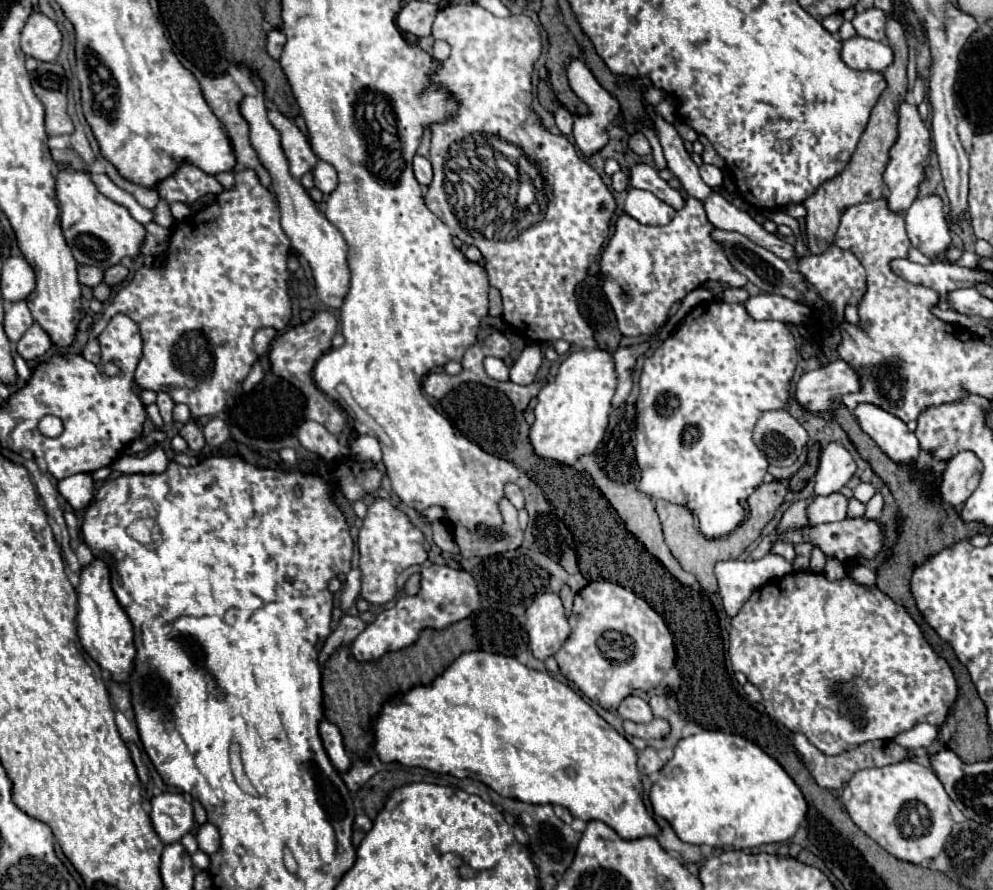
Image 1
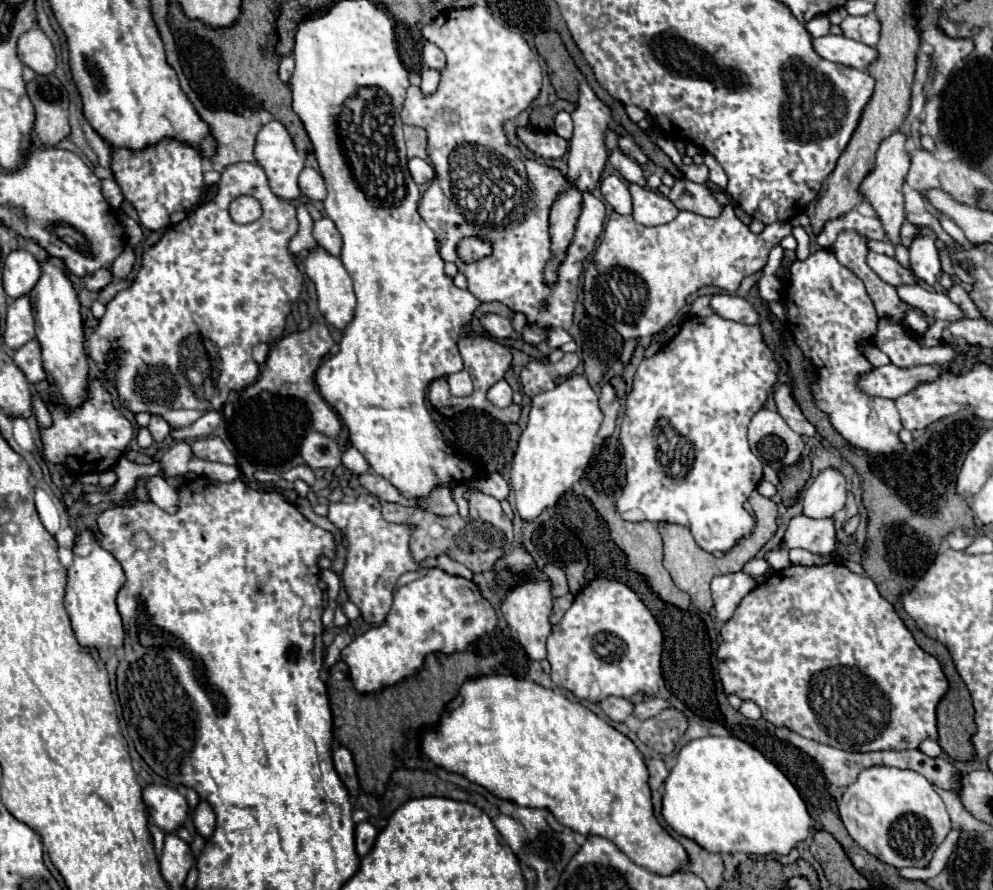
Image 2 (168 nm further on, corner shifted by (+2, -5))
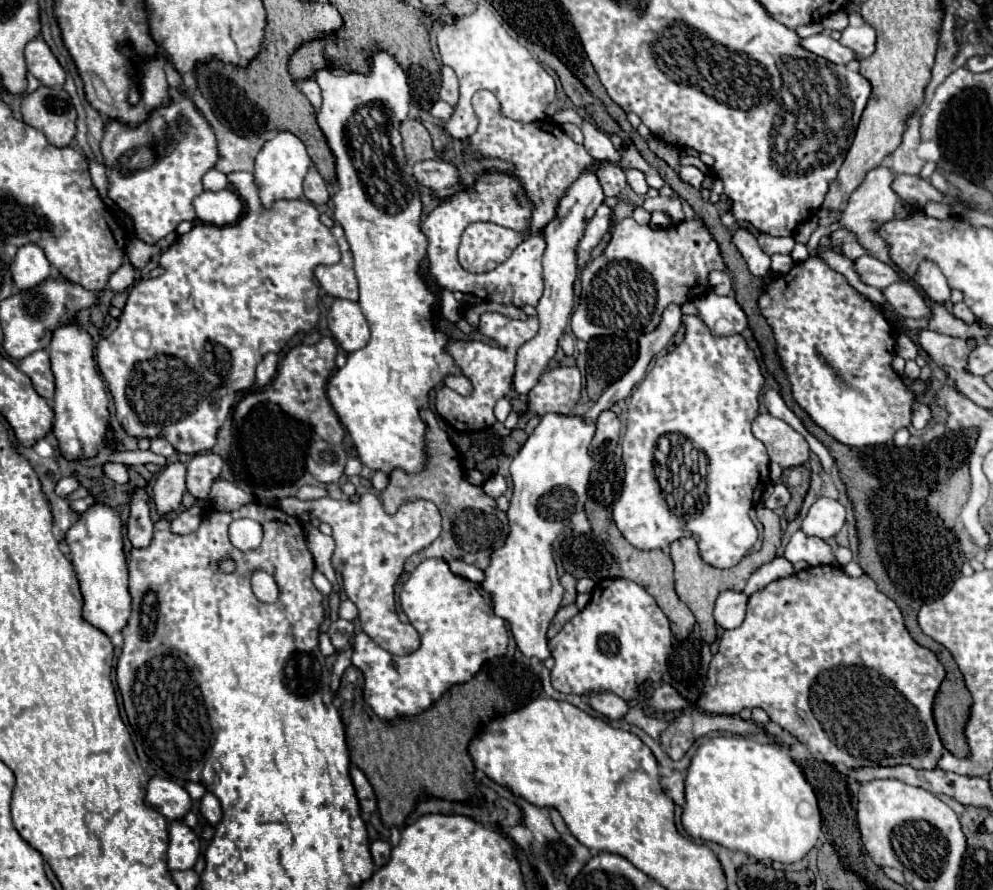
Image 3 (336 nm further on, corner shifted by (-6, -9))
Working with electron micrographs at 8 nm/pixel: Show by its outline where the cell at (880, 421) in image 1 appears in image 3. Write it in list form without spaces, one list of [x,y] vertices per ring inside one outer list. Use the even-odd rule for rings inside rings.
[[[809,258],[791,268],[785,276],[775,276],[759,298],[759,308],[773,328],[783,368],[789,376],[791,390],[801,408],[835,440],[847,446],[865,448],[891,444],[897,430],[907,428],[913,394],[909,394],[893,372],[891,360],[895,356],[895,330],[877,312],[877,308],[857,292],[843,274],[831,270],[823,258]]]

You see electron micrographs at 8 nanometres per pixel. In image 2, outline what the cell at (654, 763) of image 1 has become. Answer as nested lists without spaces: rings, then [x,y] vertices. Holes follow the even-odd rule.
[[[653,758],[647,764],[647,768],[649,768],[649,788],[651,790],[659,790],[661,784],[665,782],[665,778],[669,776],[669,770],[667,770],[665,762],[661,758]]]

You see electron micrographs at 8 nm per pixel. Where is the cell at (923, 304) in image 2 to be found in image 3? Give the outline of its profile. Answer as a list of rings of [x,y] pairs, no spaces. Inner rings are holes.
[[[897,282],[883,290],[883,296],[901,318],[927,318],[931,310],[911,282]]]

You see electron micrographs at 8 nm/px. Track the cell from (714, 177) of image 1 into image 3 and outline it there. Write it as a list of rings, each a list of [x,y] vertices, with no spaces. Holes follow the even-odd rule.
[[[681,166],[679,168],[679,176],[681,176],[683,182],[687,182],[687,184],[691,184],[695,188],[701,188],[701,182],[705,178],[705,174],[695,166]]]

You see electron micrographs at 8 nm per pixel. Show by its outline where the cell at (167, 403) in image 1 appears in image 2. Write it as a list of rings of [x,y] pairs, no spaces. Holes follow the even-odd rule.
[[[151,416],[151,422],[149,422],[149,432],[151,432],[151,438],[153,438],[153,442],[163,442],[167,436],[169,436],[169,432],[171,432],[171,428],[169,428],[169,424],[165,424],[165,420],[161,420],[161,416]]]

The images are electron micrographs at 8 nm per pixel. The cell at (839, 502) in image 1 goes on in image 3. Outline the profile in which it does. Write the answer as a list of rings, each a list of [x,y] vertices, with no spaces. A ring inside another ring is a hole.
[[[797,530],[789,544],[785,546],[783,556],[789,562],[799,562],[805,560],[809,566],[819,566],[819,564],[833,564],[835,562],[835,552],[829,546],[827,540],[815,538],[815,536],[805,536],[805,532]]]

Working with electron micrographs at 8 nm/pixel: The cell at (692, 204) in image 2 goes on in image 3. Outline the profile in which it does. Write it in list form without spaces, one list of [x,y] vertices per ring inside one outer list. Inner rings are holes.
[[[663,196],[663,198],[647,198],[643,202],[643,208],[647,212],[659,210],[671,216],[673,222],[683,222],[685,214],[683,214],[683,206],[681,206],[681,198],[679,196]]]

